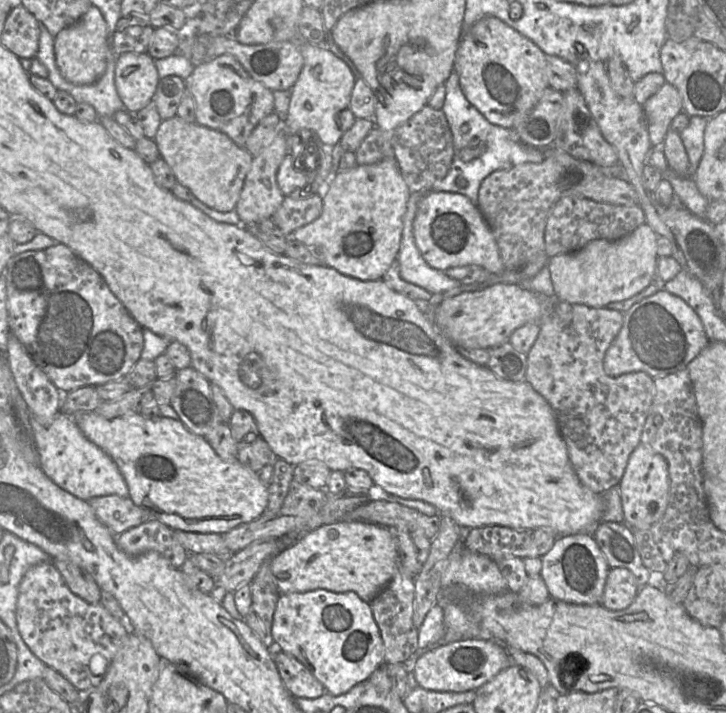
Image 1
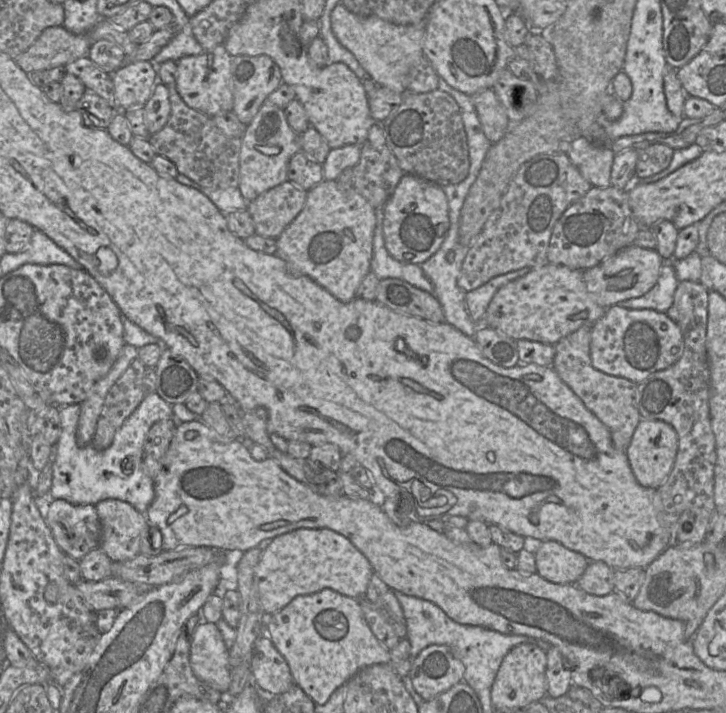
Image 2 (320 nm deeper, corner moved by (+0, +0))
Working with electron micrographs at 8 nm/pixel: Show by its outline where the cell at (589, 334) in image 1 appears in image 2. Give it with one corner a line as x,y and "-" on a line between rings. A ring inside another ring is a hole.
584,325
557,342
551,367
585,407
607,427
614,447
626,454
641,420
637,408
637,384
626,378
604,374
593,366
590,356
591,327

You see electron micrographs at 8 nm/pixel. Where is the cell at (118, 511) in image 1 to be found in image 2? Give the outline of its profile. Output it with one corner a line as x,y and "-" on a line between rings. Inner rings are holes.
51,500
44,519
60,549
78,561
100,545
101,523
95,505

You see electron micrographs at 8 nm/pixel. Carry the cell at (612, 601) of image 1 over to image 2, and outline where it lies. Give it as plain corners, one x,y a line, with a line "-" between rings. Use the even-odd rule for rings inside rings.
590,561
575,585
592,595
608,595
615,591
614,570
604,562

